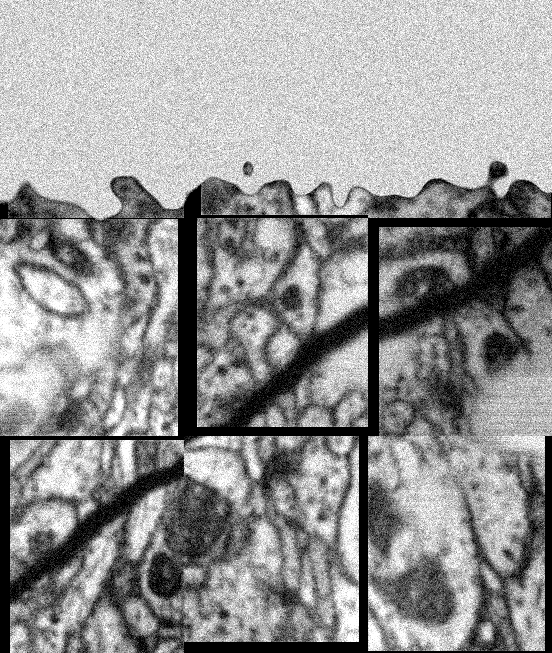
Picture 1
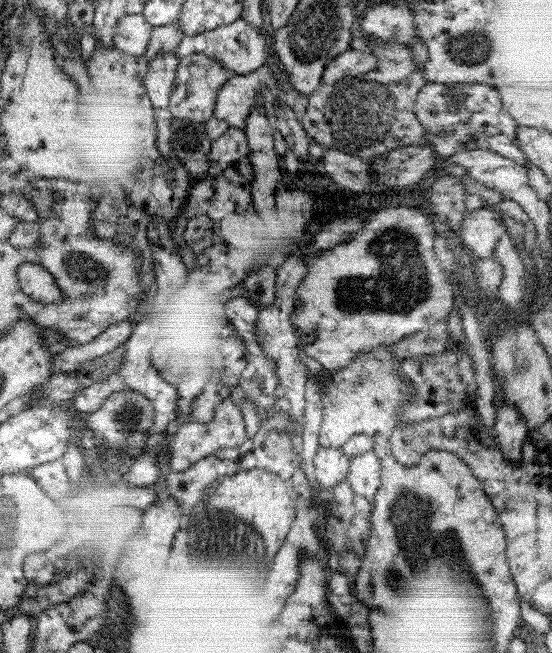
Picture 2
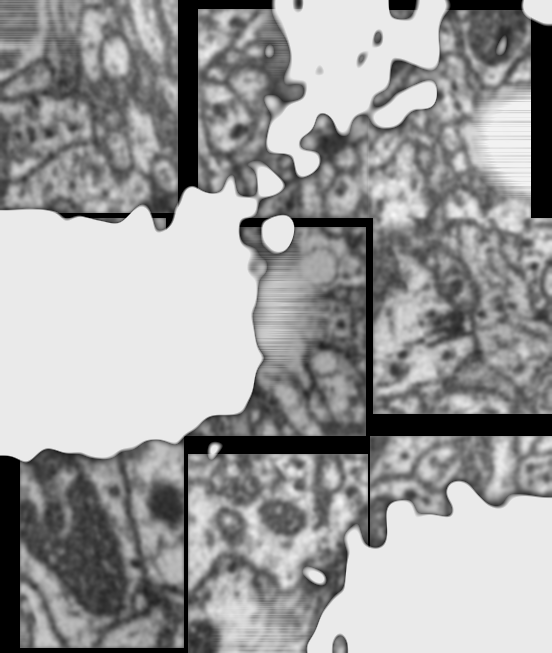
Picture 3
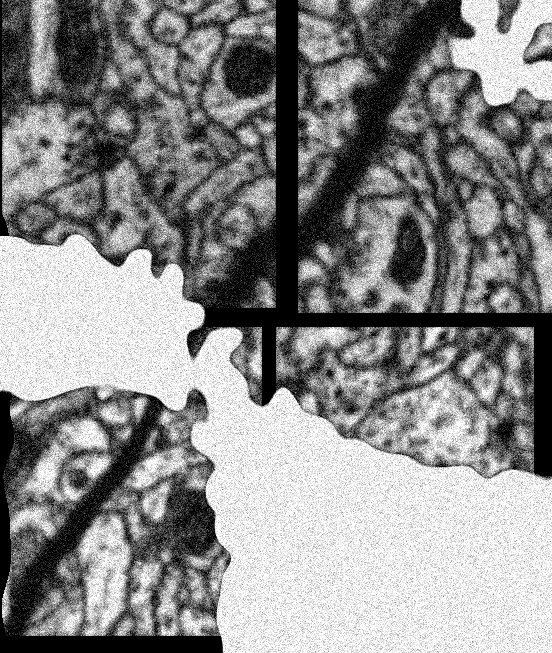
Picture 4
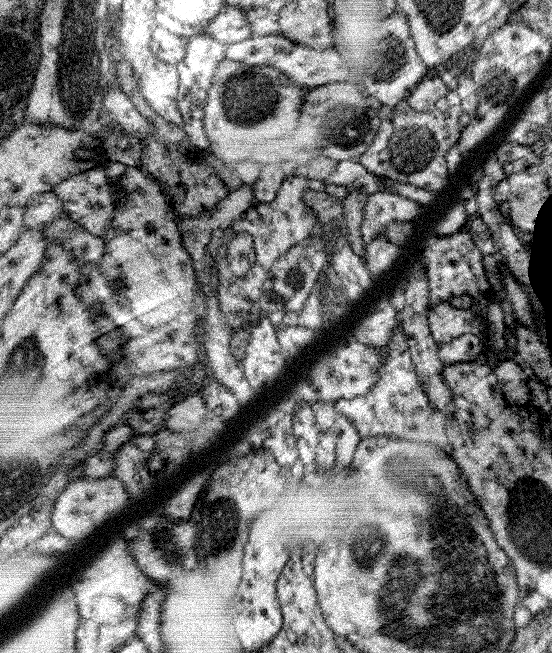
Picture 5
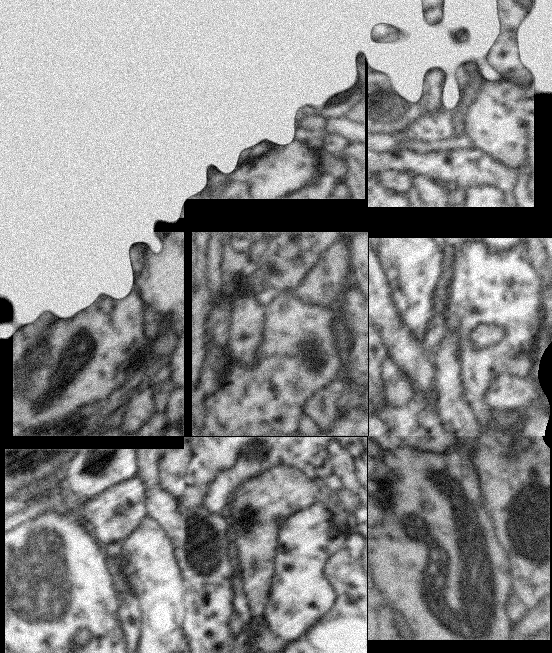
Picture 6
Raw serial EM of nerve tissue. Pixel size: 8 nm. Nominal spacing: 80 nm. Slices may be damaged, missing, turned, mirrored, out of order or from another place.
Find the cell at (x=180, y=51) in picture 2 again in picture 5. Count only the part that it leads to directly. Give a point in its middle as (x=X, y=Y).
(x=312, y=68)

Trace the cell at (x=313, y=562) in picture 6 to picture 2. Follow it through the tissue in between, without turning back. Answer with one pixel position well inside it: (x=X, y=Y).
(x=284, y=575)

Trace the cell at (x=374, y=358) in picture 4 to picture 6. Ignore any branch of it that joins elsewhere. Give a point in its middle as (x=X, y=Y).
(x=398, y=389)

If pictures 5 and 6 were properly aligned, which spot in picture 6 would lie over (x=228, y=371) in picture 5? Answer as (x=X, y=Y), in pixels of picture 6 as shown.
(x=212, y=344)

